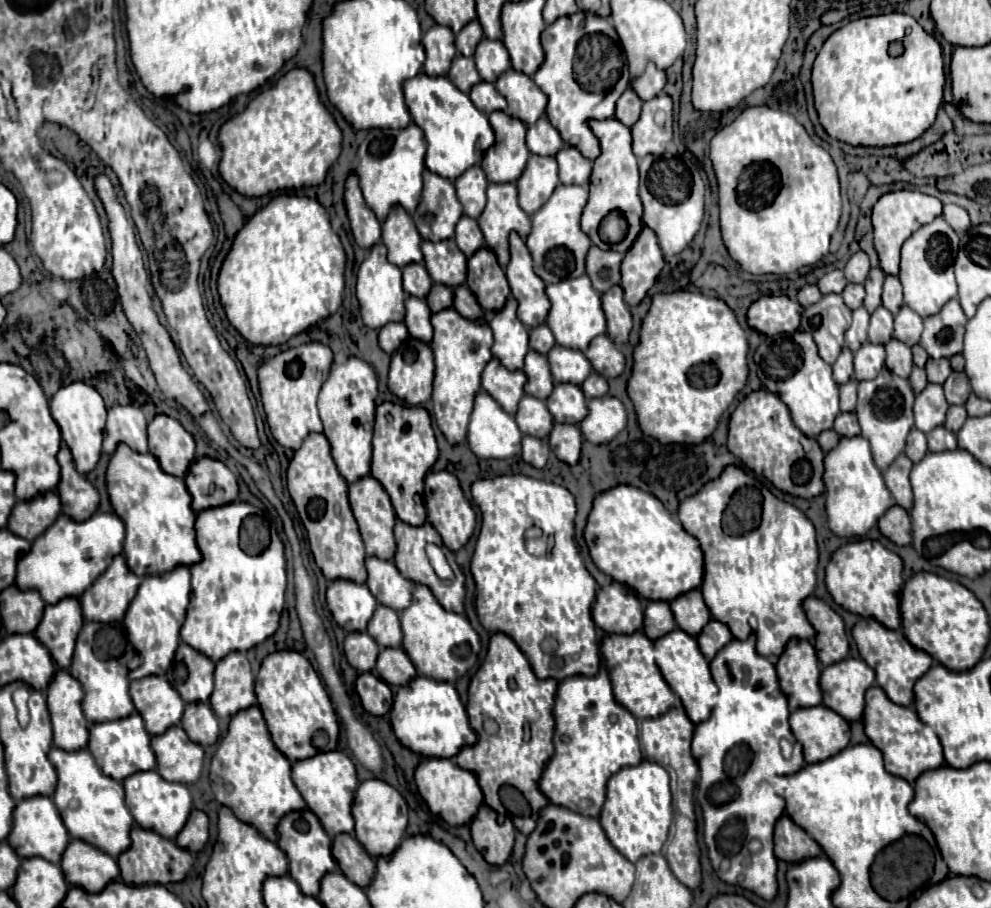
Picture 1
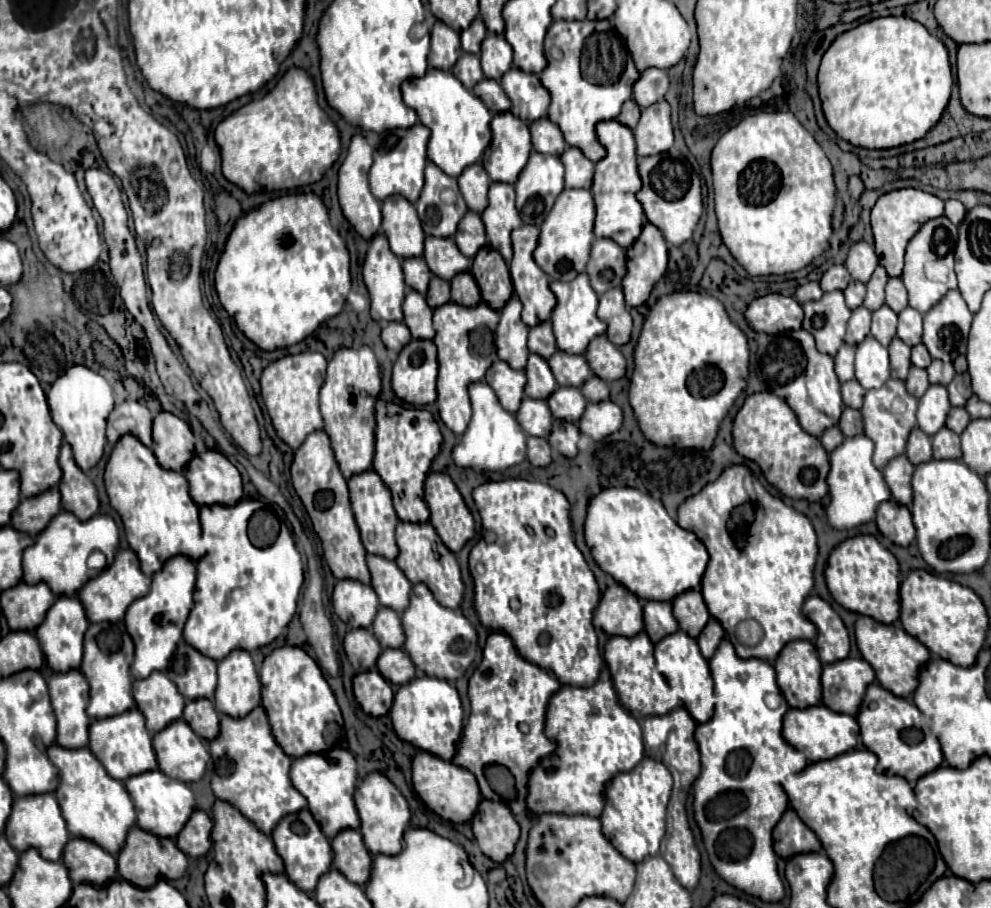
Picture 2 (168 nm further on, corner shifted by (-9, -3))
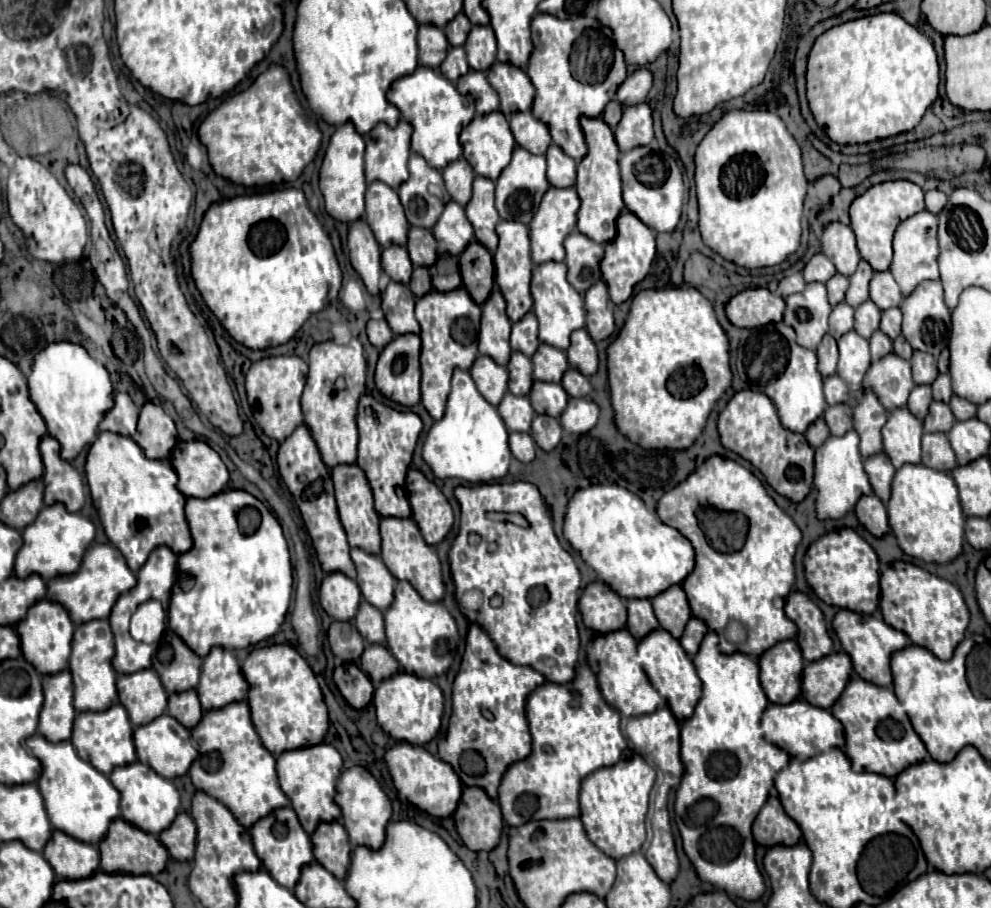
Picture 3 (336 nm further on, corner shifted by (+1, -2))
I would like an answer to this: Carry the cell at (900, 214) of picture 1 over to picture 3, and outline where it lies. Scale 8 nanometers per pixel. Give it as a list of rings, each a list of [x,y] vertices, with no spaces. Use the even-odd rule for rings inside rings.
[[[887,181],[887,183],[879,183],[873,185],[871,189],[867,189],[861,197],[857,197],[851,203],[851,229],[857,235],[857,247],[861,257],[875,269],[875,271],[887,271],[893,259],[893,249],[891,249],[891,241],[895,235],[895,229],[901,221],[909,219],[911,215],[925,211],[925,199],[923,199],[923,191],[919,185],[911,183],[911,181]]]

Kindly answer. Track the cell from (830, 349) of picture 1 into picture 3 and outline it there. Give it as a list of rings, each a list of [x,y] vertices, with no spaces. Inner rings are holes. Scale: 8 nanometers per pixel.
[[[809,283],[805,291],[785,299],[787,309],[783,321],[797,333],[797,343],[815,351],[829,331],[829,315],[833,307],[827,301],[827,287],[823,283]]]

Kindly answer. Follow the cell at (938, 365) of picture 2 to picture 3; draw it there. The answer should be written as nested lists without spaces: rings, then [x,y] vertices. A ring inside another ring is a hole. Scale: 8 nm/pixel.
[[[913,351],[913,359],[911,359],[911,367],[913,367],[913,379],[915,383],[933,383],[939,375],[937,371],[937,361],[933,355],[921,353],[921,351]]]

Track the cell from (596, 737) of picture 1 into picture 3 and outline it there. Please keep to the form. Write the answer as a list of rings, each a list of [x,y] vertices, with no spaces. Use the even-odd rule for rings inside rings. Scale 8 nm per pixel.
[[[577,667],[577,675],[567,685],[557,683],[543,683],[527,697],[527,721],[533,737],[533,751],[529,757],[513,763],[501,781],[499,787],[499,807],[503,813],[503,819],[511,825],[523,825],[527,821],[537,819],[565,819],[565,817],[579,817],[579,787],[581,781],[601,769],[611,767],[619,761],[621,753],[627,749],[627,739],[621,733],[619,725],[619,713],[605,703],[597,677],[589,667]]]

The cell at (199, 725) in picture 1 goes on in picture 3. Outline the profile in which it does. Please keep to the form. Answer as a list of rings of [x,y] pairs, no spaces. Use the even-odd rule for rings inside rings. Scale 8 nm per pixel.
[[[195,689],[169,695],[169,715],[175,715],[179,723],[183,723],[187,729],[193,729],[203,717],[203,709],[199,697],[195,695]]]

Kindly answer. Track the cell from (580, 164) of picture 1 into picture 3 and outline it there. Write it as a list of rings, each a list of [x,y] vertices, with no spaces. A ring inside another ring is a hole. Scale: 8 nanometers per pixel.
[[[551,145],[547,157],[547,179],[553,187],[573,187],[577,181],[577,163],[563,153],[559,145]]]

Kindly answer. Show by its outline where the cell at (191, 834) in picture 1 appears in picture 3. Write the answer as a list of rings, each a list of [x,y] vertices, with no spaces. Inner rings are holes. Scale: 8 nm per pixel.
[[[179,813],[175,817],[175,823],[167,831],[159,835],[161,843],[167,847],[169,855],[177,861],[189,861],[195,853],[197,843],[197,827],[189,813]]]

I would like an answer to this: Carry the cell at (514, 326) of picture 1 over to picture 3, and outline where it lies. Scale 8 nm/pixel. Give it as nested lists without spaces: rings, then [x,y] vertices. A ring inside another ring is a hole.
[[[495,285],[489,299],[481,305],[481,331],[479,331],[479,353],[489,355],[499,365],[507,365],[511,359],[511,321],[507,317],[507,301]]]

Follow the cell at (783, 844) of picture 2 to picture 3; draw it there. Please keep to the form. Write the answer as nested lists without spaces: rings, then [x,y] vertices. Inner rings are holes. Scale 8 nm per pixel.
[[[771,793],[753,823],[753,837],[763,847],[795,845],[801,839],[799,825],[783,811],[777,793]]]

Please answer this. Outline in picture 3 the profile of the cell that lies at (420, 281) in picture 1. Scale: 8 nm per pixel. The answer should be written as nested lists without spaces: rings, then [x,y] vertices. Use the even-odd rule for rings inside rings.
[[[391,245],[391,247],[383,249],[381,265],[383,265],[383,271],[393,281],[399,281],[403,285],[407,285],[411,281],[413,263],[411,263],[411,259],[407,255],[407,249],[403,245]]]

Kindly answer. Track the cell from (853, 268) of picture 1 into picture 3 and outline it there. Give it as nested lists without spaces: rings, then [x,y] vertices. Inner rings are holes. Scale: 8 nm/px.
[[[831,223],[823,233],[823,253],[833,261],[841,275],[853,275],[859,265],[857,239],[851,227],[843,223]]]

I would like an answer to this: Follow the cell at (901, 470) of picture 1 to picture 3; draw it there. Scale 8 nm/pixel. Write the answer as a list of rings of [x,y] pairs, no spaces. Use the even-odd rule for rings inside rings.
[[[885,453],[873,455],[865,461],[865,473],[869,475],[869,483],[873,487],[873,493],[883,501],[889,503],[891,499],[891,481],[895,477],[895,467],[891,459]]]

